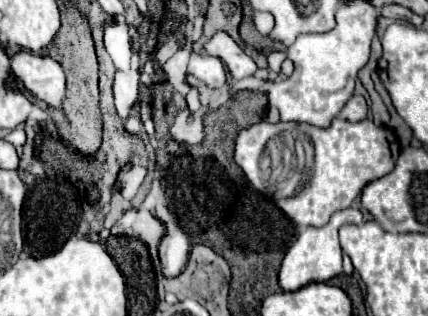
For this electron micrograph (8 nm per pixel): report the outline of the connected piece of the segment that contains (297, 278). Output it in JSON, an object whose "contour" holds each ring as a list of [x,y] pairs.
{"contour":[[[346,208],[340,210],[336,214],[332,214],[330,222],[322,228],[306,228],[298,240],[290,246],[290,250],[286,252],[280,272],[278,272],[278,282],[282,286],[282,290],[298,290],[310,282],[328,282],[330,278],[338,276],[342,272],[342,250],[338,244],[338,228],[342,224],[360,224],[362,212],[356,208]]]}

